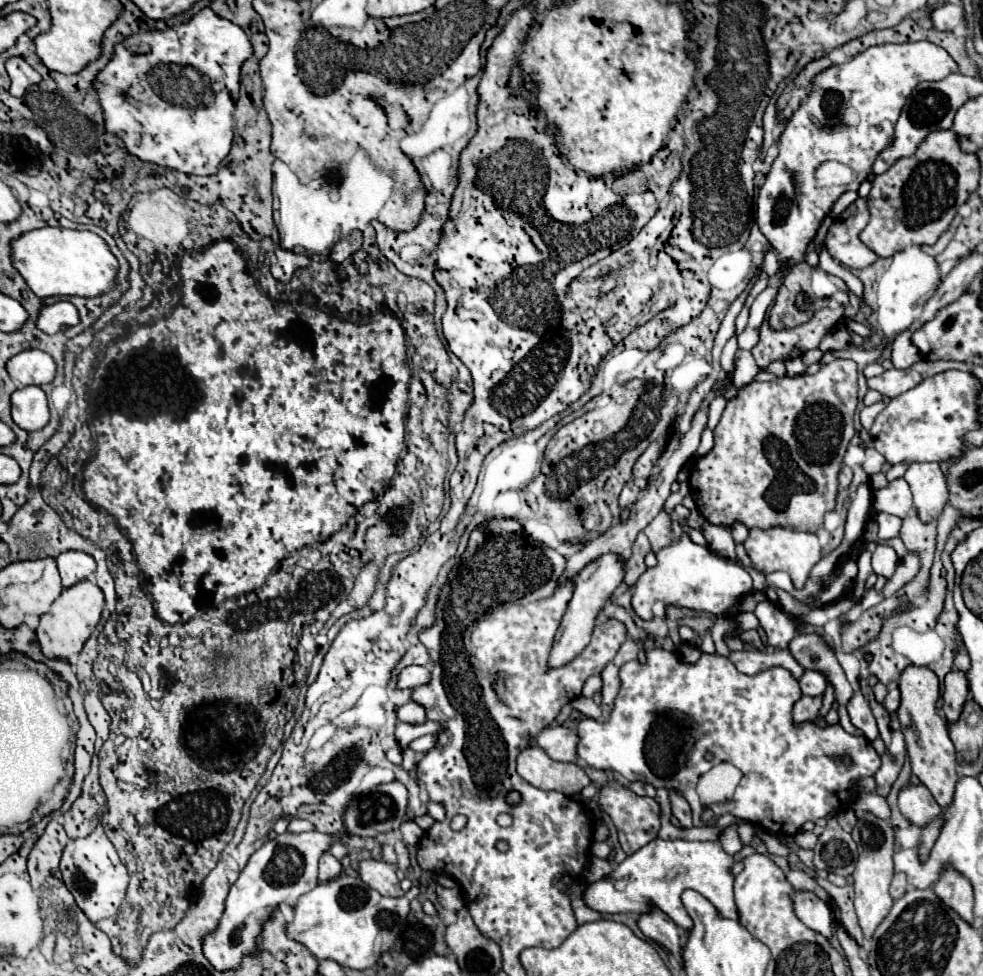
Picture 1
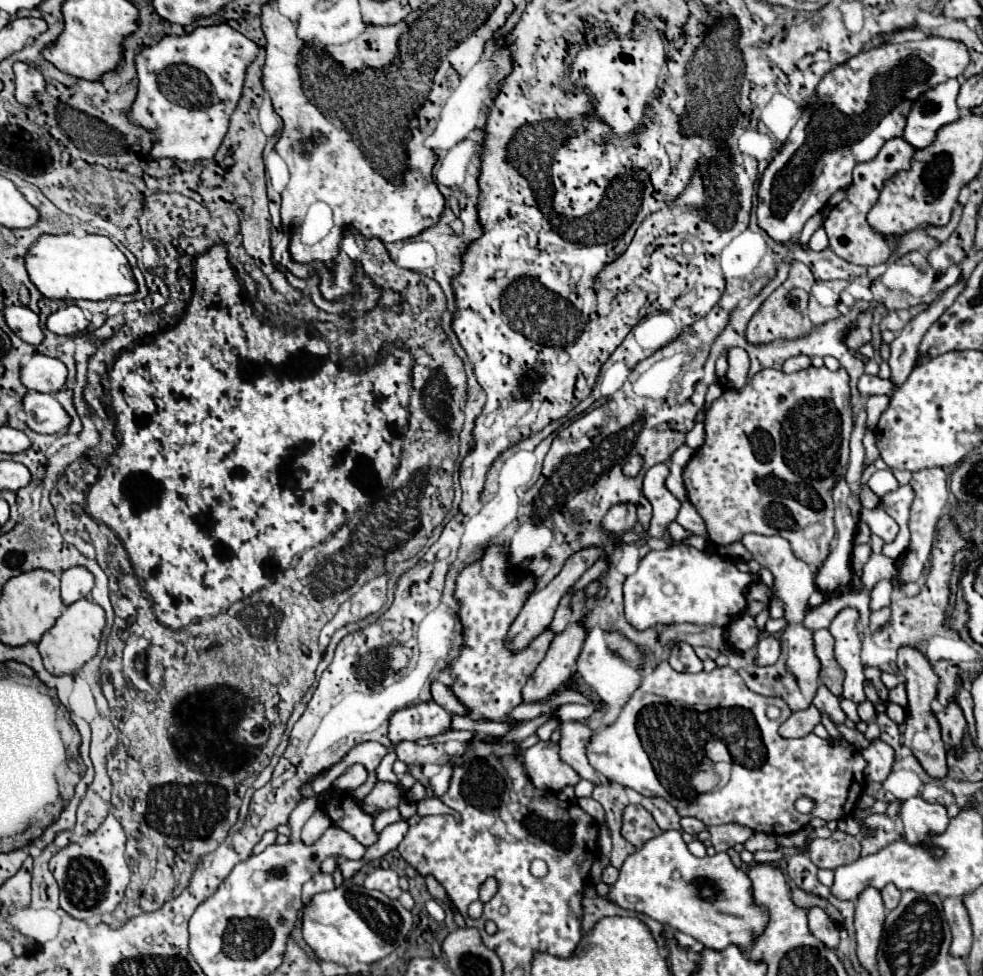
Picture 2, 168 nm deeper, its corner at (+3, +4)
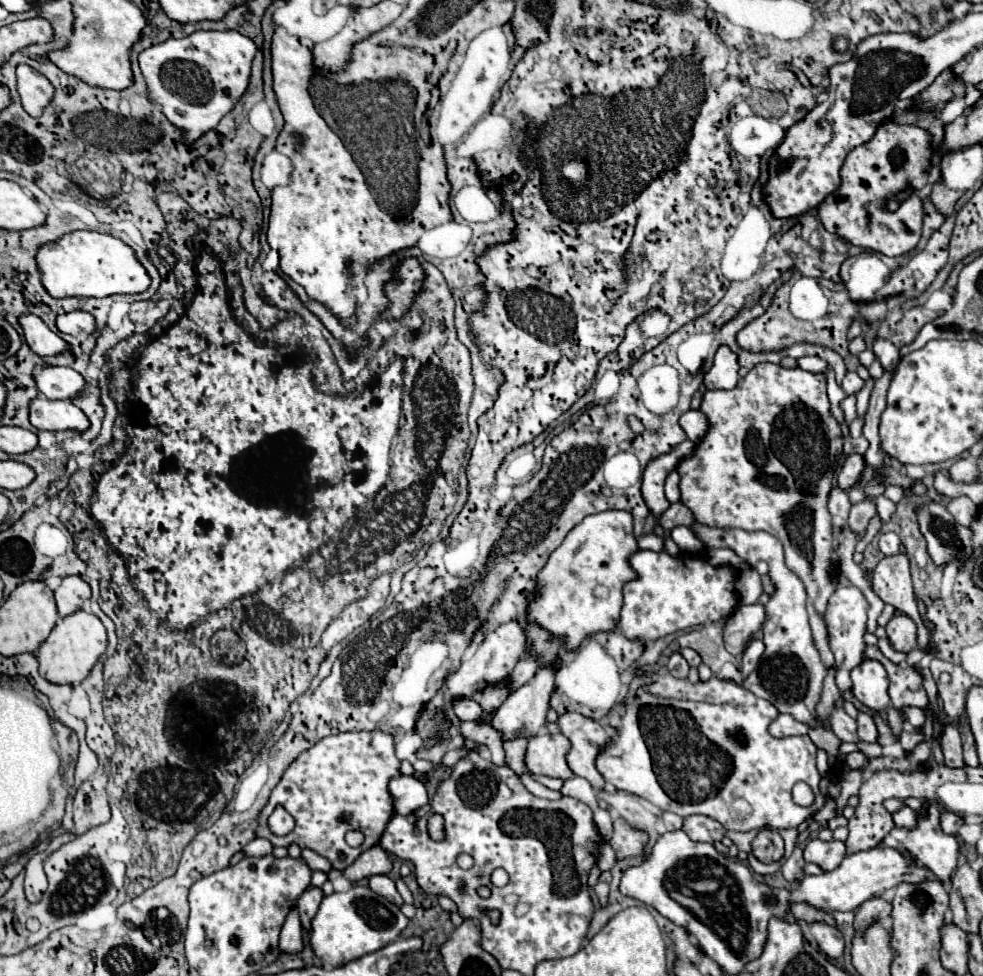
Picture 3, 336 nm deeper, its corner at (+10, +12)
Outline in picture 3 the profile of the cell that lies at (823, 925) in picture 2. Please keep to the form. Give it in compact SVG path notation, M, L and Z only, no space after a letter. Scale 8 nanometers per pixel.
M810 924L810 932L818 944L818 948L832 960L840 958L844 952L844 938L838 928L828 924Z

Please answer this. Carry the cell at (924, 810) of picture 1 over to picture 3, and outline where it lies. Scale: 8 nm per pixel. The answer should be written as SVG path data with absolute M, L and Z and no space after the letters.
M928 806L928 816L926 818L920 818L916 828L894 828L890 832L892 838L898 840L900 848L910 852L910 856L914 856L916 864L924 866L926 870L930 870L940 882L948 882L952 878L952 872L954 868L958 866L958 856L960 856L960 844L956 840L956 836L950 836L950 834L944 834L942 828L940 828L940 810L938 806Z

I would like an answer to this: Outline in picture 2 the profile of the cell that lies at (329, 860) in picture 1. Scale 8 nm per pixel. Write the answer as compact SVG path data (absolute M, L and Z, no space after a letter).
M319 870L319 872L303 886L303 902L309 900L309 896L311 896L313 892L325 892L325 890L329 890L329 888L335 888L333 876Z

